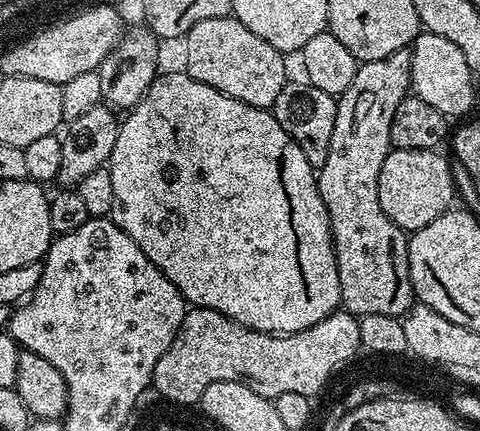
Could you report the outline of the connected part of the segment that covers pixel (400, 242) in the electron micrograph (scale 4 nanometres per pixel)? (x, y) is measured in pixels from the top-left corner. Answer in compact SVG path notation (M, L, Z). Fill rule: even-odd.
M411 49L399 50L390 56L386 56L382 60L370 60L369 62L362 62L357 65L354 80L350 80L350 88L346 88L346 92L342 92L336 98L334 136L330 136L330 152L326 152L326 164L322 164L322 168L316 175L318 192L322 196L322 204L326 204L326 212L328 213L330 228L332 229L332 243L334 244L336 263L338 264L340 301L343 309L357 316L362 314L373 314L374 316L394 316L395 318L400 318L407 314L408 310L414 305L410 268L408 267L408 238L406 237L405 231L398 229L394 224L394 220L390 220L390 216L386 216L386 212L382 212L382 204L378 204L378 172L382 172L382 160L386 160L388 151L393 149L392 141L390 140L390 120L394 120L394 108L398 108L398 104L409 93L411 76Z

